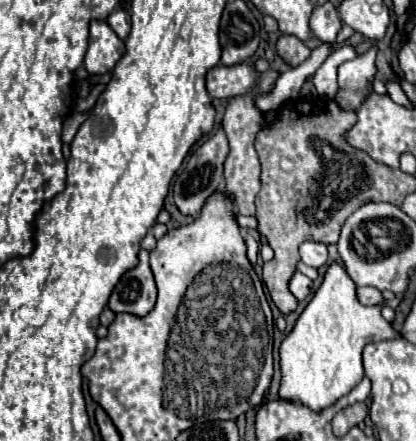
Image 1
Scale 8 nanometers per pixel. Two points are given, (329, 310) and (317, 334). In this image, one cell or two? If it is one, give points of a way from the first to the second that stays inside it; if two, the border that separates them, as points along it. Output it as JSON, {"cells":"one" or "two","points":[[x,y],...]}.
{"cells":"one","points":[[329,325]]}

